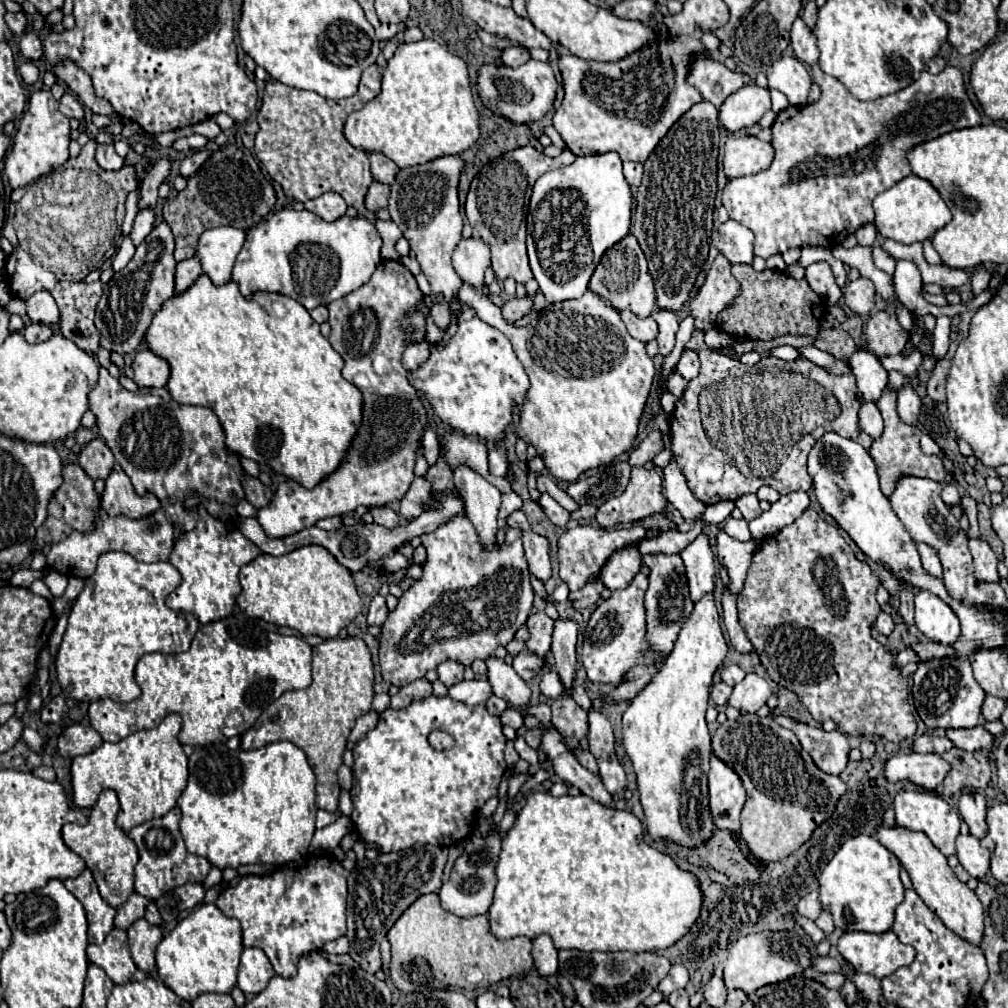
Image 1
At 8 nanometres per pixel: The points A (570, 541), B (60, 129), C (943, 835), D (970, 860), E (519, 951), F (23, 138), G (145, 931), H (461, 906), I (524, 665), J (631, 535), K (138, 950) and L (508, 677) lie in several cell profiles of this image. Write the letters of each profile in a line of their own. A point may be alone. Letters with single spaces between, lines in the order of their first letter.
A J
B F
C
D
E
G K
H
I
L

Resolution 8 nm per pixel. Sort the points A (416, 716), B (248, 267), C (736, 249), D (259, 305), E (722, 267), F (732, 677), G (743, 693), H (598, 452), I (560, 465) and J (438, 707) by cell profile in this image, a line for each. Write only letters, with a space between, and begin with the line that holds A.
A J
B
C
D
E
F
G
H I

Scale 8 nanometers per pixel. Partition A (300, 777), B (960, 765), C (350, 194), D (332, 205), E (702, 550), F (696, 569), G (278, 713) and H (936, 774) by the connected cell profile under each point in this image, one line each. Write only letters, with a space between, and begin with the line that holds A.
A
B
C
D
E F
G
H

